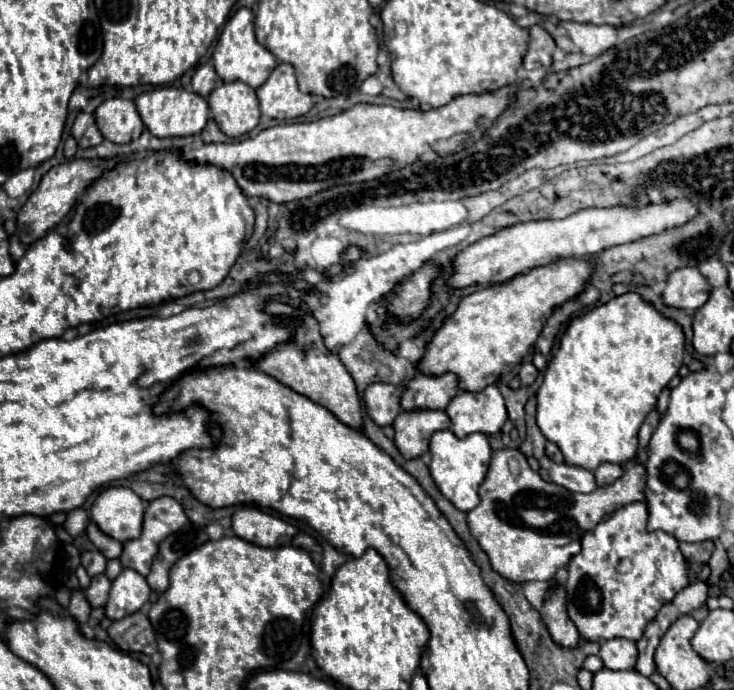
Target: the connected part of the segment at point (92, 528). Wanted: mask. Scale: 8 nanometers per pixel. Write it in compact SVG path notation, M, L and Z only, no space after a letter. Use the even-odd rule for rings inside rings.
M92 521L88 523L86 535L88 535L88 539L96 545L96 549L100 549L100 551L104 553L106 559L116 559L116 557L120 555L122 543L116 541L116 539L112 539L112 537L108 537L108 535L104 535L104 533L96 527L96 523L92 523Z

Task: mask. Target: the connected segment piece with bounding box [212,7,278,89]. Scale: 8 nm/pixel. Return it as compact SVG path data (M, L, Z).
M240 7L226 21L224 29L218 35L218 41L216 41L216 47L214 47L214 53L212 53L212 61L214 61L216 73L222 81L240 79L254 89L260 87L268 79L272 69L278 65L276 57L256 41L256 37L254 37L254 13L248 7Z

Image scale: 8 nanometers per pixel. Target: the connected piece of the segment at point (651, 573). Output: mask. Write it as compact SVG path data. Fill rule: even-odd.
M634 501L614 511L604 523L586 531L582 537L582 551L568 563L566 579L566 603L568 613L580 635L586 641L600 641L612 637L624 637L630 641L640 639L646 623L668 603L682 587L688 585L688 563L678 549L678 541L666 531L648 531L648 505L646 501Z

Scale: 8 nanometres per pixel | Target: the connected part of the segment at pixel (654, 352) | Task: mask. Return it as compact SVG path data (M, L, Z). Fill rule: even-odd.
M624 293L592 311L574 317L560 347L544 373L544 383L538 389L536 421L542 435L556 443L564 453L566 463L594 471L602 463L624 463L636 455L638 429L646 415L656 407L662 389L678 375L684 357L684 331L674 321L654 309L638 293Z

